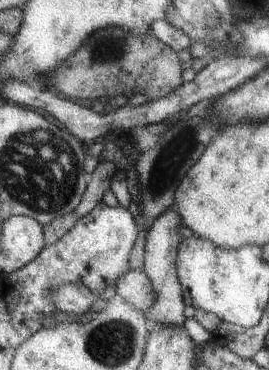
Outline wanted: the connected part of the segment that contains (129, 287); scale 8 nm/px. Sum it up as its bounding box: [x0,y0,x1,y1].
[117,271,159,309]

